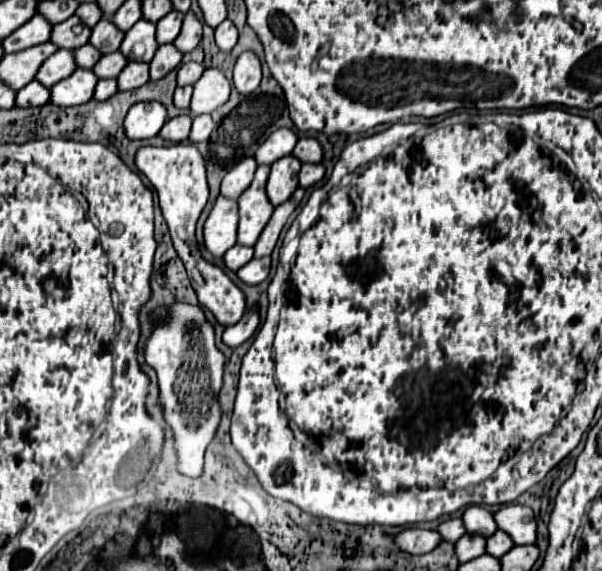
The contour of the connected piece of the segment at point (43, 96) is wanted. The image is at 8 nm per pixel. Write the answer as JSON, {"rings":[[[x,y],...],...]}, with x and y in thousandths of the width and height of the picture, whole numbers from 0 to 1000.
{"rings":[[[53,140],[37,158],[27,161],[27,186],[30,189],[50,189],[50,186],[70,186],[83,172],[80,154],[73,154],[63,140]]]}

